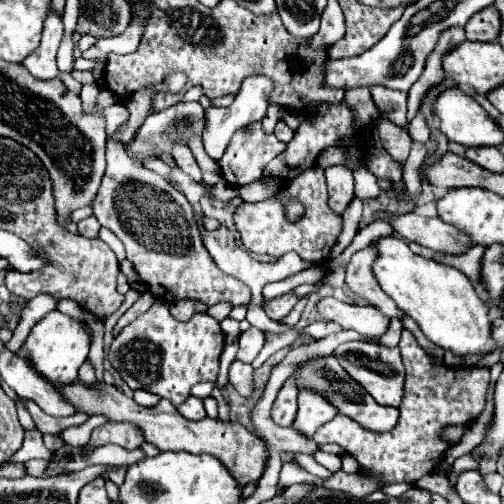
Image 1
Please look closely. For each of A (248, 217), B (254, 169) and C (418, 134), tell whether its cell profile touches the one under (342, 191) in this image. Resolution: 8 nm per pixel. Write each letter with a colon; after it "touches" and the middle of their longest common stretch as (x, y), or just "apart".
A: touches (328, 195)
B: apart
C: apart

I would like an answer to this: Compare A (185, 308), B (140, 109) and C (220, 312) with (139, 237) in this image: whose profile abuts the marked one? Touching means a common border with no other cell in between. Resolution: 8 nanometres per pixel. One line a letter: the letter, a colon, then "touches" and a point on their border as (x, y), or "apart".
A: touches (189, 299)
B: touches (120, 142)
C: touches (222, 300)

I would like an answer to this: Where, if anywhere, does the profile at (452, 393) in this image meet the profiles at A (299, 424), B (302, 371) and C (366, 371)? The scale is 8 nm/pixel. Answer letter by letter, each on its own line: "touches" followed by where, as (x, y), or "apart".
A: touches (323, 424)
B: touches (366, 428)
C: touches (404, 375)

